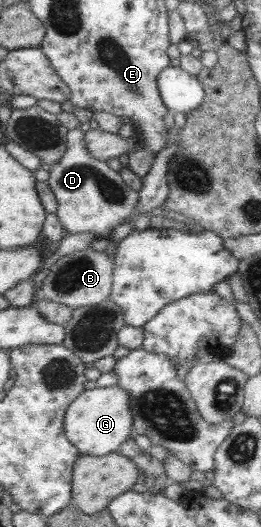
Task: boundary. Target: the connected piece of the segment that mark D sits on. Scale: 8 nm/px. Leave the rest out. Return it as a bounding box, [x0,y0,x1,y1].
[49,128,140,239]

